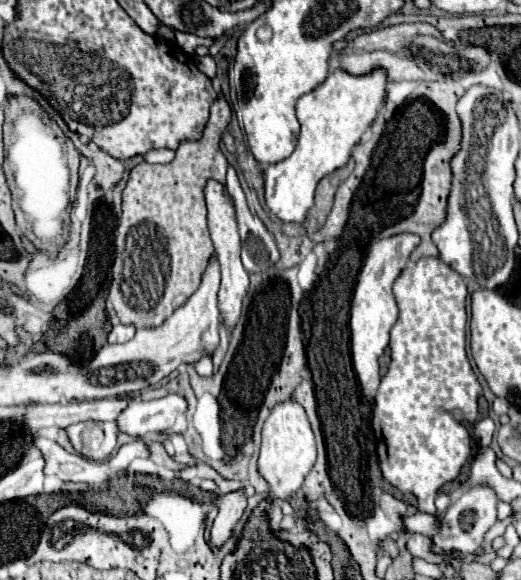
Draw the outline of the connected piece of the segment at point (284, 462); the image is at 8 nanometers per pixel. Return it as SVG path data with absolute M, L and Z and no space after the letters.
M293 398L279 402L263 424L263 444L259 456L259 474L269 482L271 500L285 500L293 496L295 490L301 488L303 478L313 468L315 460L317 460L315 436L311 432L303 406Z

